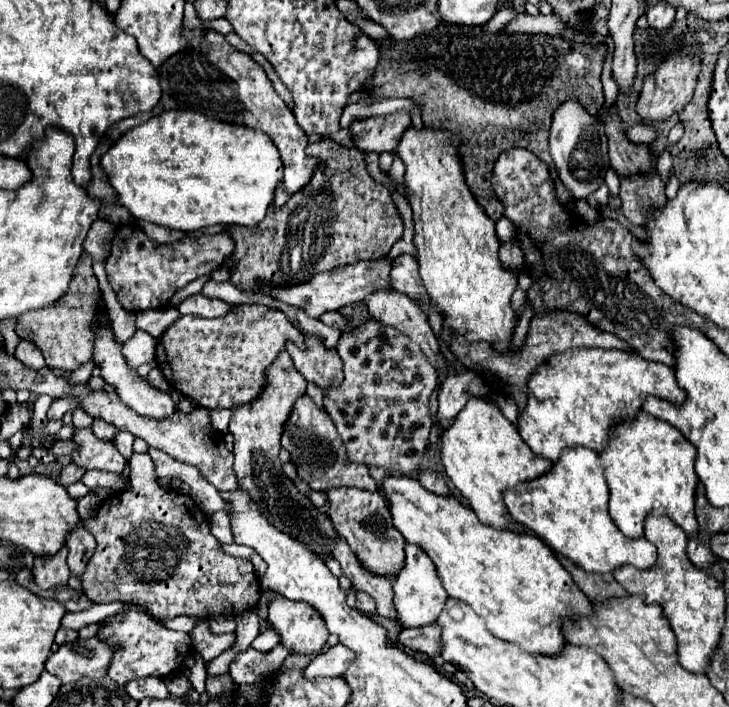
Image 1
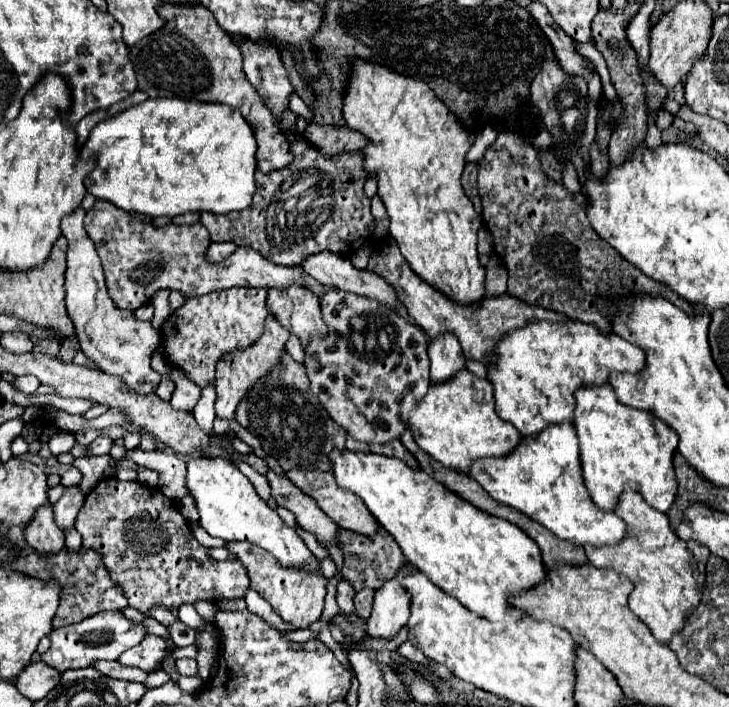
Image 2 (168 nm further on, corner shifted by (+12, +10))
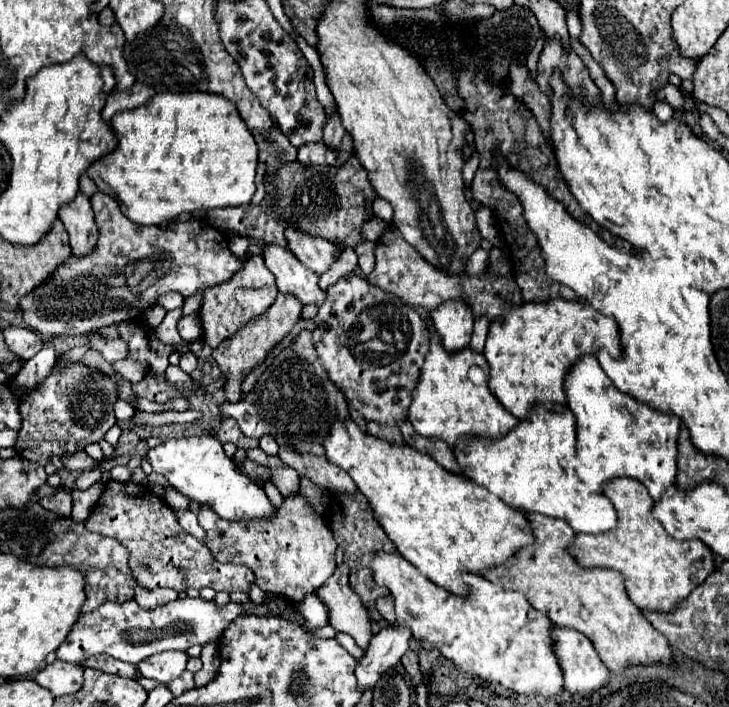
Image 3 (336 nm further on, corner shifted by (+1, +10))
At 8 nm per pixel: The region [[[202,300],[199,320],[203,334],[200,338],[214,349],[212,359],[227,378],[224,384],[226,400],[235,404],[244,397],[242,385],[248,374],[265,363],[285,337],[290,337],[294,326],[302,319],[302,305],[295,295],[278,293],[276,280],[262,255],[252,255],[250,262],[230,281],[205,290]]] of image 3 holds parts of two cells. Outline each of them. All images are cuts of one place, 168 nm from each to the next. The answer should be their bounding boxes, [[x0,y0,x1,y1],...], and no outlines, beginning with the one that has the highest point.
[[199,255,278,348],[212,293,302,404]]

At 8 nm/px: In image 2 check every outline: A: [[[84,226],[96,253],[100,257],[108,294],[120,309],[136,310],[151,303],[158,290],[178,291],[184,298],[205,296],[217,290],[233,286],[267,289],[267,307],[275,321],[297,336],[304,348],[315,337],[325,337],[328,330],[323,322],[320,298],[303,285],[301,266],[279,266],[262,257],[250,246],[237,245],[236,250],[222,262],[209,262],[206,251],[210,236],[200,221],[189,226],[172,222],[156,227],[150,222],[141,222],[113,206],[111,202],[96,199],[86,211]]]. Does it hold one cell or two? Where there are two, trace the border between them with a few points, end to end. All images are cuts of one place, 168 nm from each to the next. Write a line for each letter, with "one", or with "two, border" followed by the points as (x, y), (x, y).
A: two, border (303, 285), (291, 285), (285, 289), (275, 287), (267, 289)

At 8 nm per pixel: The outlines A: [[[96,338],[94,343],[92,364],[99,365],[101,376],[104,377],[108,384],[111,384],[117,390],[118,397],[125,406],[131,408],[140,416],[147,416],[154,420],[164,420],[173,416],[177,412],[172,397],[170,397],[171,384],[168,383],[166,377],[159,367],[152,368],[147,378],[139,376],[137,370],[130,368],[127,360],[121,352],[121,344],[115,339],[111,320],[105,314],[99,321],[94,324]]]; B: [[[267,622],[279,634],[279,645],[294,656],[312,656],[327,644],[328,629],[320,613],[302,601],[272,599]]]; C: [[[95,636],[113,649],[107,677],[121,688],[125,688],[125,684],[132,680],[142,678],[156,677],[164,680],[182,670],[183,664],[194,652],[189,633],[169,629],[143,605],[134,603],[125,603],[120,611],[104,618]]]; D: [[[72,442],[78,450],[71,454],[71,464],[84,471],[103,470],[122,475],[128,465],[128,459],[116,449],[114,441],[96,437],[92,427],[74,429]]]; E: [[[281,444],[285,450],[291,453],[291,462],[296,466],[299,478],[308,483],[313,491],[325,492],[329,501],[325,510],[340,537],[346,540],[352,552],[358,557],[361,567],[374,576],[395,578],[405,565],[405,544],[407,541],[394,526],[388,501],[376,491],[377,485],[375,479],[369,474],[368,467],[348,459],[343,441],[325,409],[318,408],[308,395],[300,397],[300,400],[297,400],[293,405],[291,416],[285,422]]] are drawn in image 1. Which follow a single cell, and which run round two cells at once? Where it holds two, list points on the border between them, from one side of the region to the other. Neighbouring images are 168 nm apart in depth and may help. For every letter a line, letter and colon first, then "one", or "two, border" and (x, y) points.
A: two, border (147, 378), (146, 380), (153, 387), (169, 392)
B: one
C: one
D: one
E: two, border (377, 491), (368, 491), (353, 486), (342, 486), (332, 487), (325, 493)

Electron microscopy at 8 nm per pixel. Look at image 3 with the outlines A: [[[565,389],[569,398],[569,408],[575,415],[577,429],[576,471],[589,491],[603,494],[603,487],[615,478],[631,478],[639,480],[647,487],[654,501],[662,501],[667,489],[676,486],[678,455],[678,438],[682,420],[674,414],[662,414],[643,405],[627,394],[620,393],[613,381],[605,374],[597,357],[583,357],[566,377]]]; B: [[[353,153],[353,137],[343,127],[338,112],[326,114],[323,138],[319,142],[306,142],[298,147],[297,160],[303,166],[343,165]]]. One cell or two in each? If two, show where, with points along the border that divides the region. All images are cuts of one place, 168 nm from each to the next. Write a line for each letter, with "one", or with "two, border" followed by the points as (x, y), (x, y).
A: one
B: two, border (322, 139), (335, 150), (338, 164)

